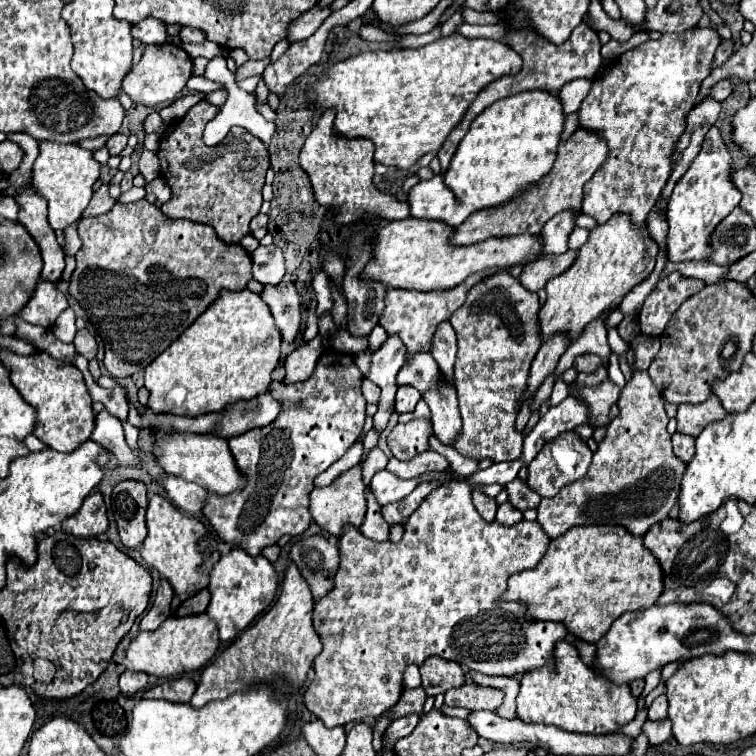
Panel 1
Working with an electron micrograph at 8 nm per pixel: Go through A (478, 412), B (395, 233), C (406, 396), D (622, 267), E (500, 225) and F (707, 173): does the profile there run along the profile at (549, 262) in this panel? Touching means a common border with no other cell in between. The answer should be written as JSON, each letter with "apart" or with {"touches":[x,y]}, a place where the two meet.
{"A":{"touches":[525,287]},"B":{"touches":[530,260]},"C":"apart","D":{"touches":[563,271]},"E":"apart","F":"apart"}

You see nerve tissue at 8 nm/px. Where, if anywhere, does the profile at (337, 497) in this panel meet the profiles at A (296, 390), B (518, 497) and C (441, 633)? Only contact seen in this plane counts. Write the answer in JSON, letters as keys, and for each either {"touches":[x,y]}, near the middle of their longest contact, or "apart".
{"A":{"touches":[309,503]},"B":"apart","C":{"touches":[349,525]}}

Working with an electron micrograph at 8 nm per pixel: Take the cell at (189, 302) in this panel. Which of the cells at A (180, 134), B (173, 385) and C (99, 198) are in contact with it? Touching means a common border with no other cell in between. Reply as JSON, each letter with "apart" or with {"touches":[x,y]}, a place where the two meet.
{"A":{"touches":[198,223]},"B":{"touches":[192,323]},"C":{"touches":[101,213]}}

